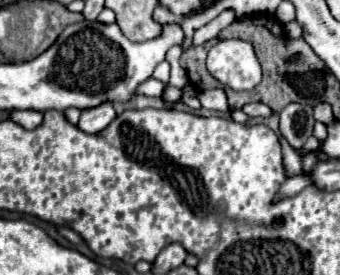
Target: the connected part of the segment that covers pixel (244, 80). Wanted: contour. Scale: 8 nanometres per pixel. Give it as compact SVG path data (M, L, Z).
M222 40L208 52L208 72L224 86L252 90L260 84L260 62L250 42Z

